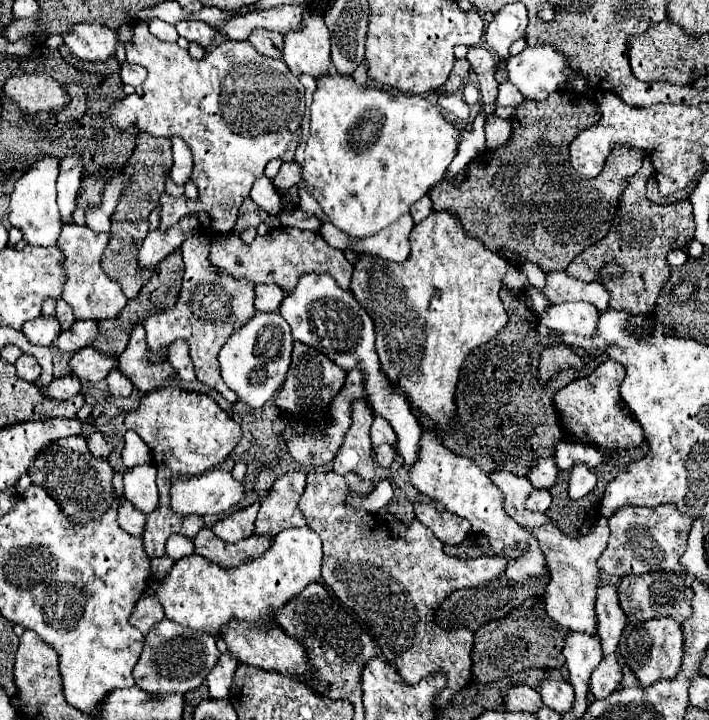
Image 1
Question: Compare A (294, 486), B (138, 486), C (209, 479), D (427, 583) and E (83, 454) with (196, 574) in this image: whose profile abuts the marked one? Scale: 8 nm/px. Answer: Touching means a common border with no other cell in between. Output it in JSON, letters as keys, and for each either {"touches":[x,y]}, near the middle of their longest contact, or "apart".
{"A":{"touches":[288,528]},"B":"apart","C":"apart","D":{"touches":[321,548]},"E":"apart"}

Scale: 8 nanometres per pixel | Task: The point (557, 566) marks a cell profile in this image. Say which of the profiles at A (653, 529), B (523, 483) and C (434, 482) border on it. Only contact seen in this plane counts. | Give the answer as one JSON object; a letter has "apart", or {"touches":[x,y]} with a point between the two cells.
{"A":{"touches":[605,546]},"B":{"touches":[540,526]},"C":{"touches":[542,552]}}

